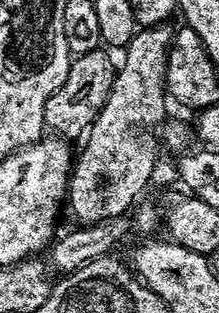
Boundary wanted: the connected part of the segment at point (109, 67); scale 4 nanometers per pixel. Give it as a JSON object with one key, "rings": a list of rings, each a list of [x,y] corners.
{"rings":[[[86,49],[83,52],[85,54],[72,61],[66,82],[46,102],[44,108],[46,127],[51,130],[53,128],[52,131],[62,139],[82,139],[93,125],[103,104],[106,103],[107,96],[110,95],[117,66],[115,62],[113,64],[106,49],[97,49]]]}

